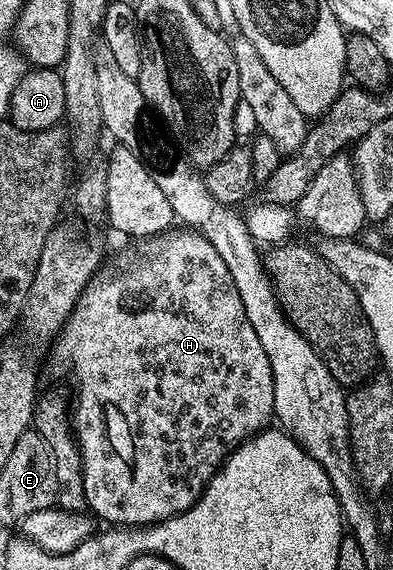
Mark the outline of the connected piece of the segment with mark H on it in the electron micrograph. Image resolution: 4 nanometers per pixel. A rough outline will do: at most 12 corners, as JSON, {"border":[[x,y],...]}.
{"border":[[201,232],[84,287],[85,505],[192,508],[274,416],[270,358]]}

